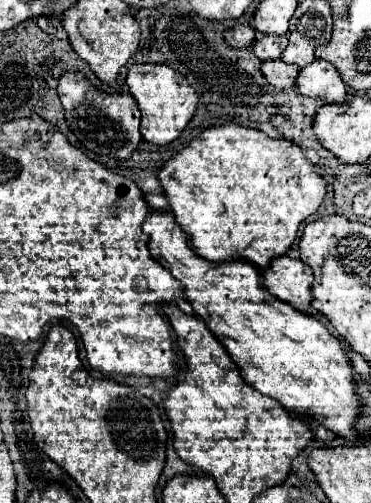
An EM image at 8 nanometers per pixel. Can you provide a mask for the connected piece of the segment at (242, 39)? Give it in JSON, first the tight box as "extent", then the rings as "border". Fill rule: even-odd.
{"extent":[224,24,254,48],"border":[[[240,24],[234,28],[228,28],[224,32],[224,40],[232,46],[232,48],[250,48],[254,42],[254,28],[248,24]]]}

